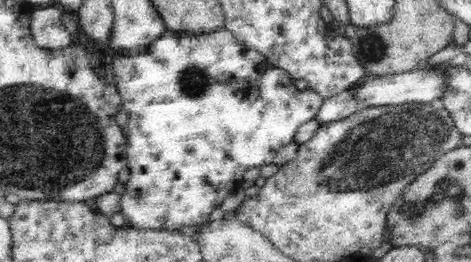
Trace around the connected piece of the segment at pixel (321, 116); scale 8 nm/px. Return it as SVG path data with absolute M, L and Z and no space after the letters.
M347 89L335 96L324 99L314 119L319 124L324 125L347 119L359 110L362 110L359 97L355 95L353 89Z

